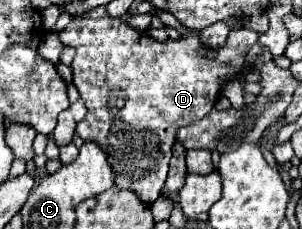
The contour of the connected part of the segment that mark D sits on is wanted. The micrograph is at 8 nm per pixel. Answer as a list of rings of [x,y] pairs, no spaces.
[[[104,17],[104,19],[72,19],[64,31],[58,33],[62,45],[70,45],[76,49],[76,57],[72,61],[74,71],[74,85],[78,87],[80,95],[86,101],[88,113],[78,123],[76,133],[84,141],[98,141],[100,147],[108,153],[108,161],[116,175],[116,185],[122,189],[132,189],[144,203],[156,201],[160,197],[166,175],[168,175],[168,161],[172,157],[172,143],[176,141],[176,131],[192,121],[198,121],[210,113],[220,95],[222,83],[230,79],[244,77],[250,73],[258,57],[262,55],[262,45],[258,43],[260,33],[252,29],[232,29],[224,47],[208,47],[200,41],[196,31],[188,31],[180,35],[178,41],[166,39],[164,43],[152,39],[148,33],[132,29],[130,25]]]

